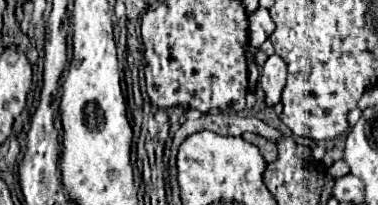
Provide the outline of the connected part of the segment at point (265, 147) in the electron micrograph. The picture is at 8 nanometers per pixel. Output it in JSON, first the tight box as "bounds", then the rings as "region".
{"bounds":[242,133,278,163],"region":[[[244,133],[242,135],[246,141],[250,141],[252,145],[256,145],[258,149],[260,149],[260,153],[262,153],[262,157],[266,159],[266,163],[272,163],[274,159],[276,159],[276,155],[278,155],[278,151],[276,151],[276,145],[272,143],[272,141],[268,141],[268,139],[264,139],[264,137],[260,137],[260,135],[254,135],[254,133]]]}

